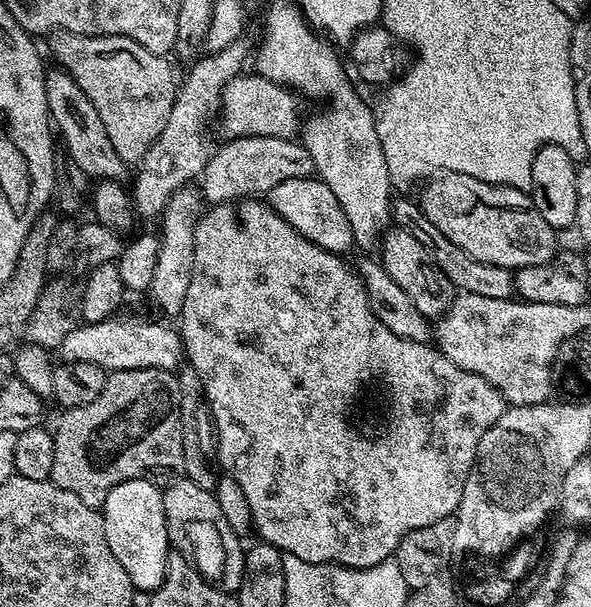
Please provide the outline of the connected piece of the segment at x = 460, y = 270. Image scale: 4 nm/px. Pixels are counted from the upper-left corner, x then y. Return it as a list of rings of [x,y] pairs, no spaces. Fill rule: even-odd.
[[[397,199],[392,205],[392,214],[399,227],[414,234],[414,238],[418,238],[418,242],[422,242],[422,246],[426,246],[426,250],[430,250],[430,254],[434,254],[434,262],[438,262],[438,266],[442,266],[442,274],[446,274],[446,278],[450,278],[457,293],[469,292],[470,294],[483,294],[485,298],[506,298],[507,300],[511,300],[517,295],[513,269],[494,266],[490,262],[478,262],[478,258],[470,258],[470,254],[466,254],[466,250],[462,250],[462,246],[454,246],[454,242],[450,242],[450,238],[446,234],[442,234],[442,230],[438,230],[438,226],[434,226],[434,222],[430,222],[430,218],[426,218],[426,214],[415,199]]]

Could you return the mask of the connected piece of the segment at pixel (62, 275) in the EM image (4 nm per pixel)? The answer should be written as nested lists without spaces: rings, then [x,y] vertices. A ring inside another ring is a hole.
[[[95,222],[80,224],[76,256],[70,266],[57,272],[45,283],[42,294],[34,306],[34,314],[24,327],[23,339],[29,344],[37,344],[49,350],[59,349],[62,338],[70,334],[70,330],[79,328],[84,315],[82,314],[82,290],[86,286],[86,278],[98,266],[111,264],[120,256],[122,240],[117,233],[111,232],[106,226]]]

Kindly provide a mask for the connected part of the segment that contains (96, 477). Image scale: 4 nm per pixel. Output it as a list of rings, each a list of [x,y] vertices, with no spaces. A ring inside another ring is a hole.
[[[139,368],[113,372],[102,386],[102,394],[86,406],[67,409],[54,427],[54,470],[52,483],[70,490],[86,502],[86,506],[103,509],[106,494],[124,480],[167,481],[184,471],[182,454],[182,422],[180,421],[180,381],[175,375],[157,368]]]

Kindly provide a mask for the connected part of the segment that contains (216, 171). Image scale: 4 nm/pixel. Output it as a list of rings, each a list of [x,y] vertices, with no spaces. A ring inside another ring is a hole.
[[[233,136],[213,151],[204,172],[198,178],[198,191],[209,205],[230,204],[249,198],[260,198],[278,182],[290,178],[313,175],[312,159],[303,143],[293,138],[262,138],[261,136]]]

